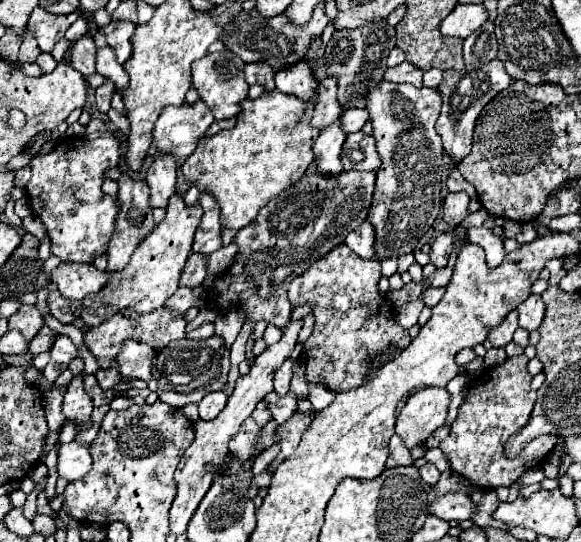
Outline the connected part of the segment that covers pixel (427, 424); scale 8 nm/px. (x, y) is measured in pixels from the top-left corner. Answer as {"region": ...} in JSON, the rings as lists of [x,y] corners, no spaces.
{"region":[[[425,387],[411,395],[399,413],[395,433],[411,449],[423,443],[437,427],[445,423],[451,395],[443,387]]]}

